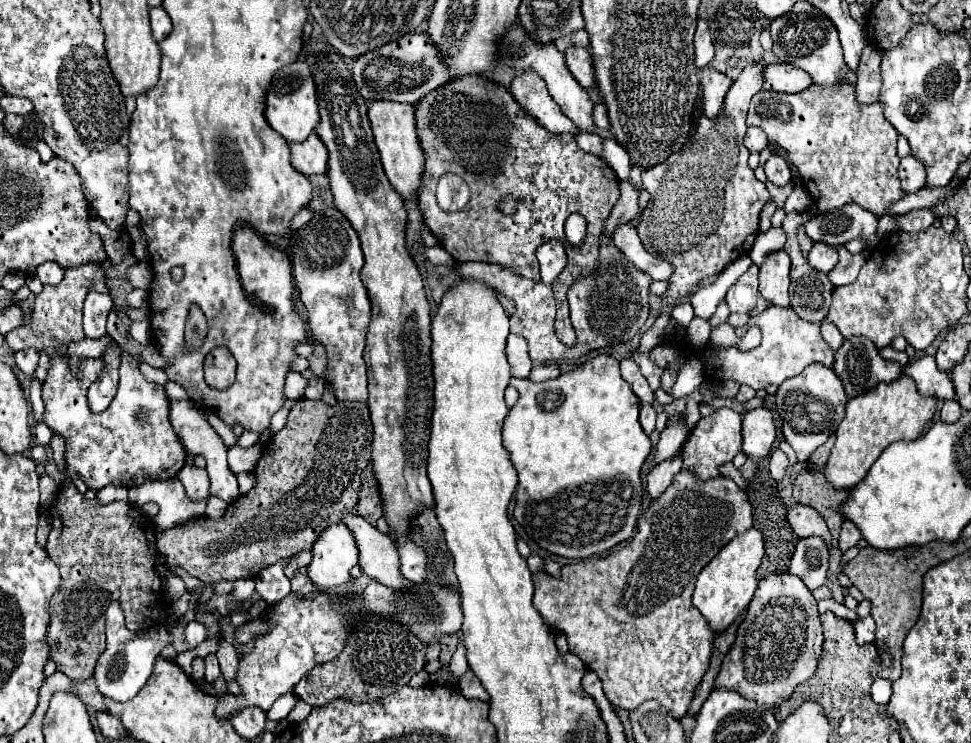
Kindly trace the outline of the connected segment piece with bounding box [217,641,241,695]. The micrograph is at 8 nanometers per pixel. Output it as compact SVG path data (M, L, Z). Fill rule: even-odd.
M221 641L219 645L219 651L217 651L217 657L219 657L219 665L221 665L221 673L225 675L227 679L227 685L229 685L229 693L231 695L241 695L241 687L235 683L235 673L237 673L237 651L231 643L227 641Z

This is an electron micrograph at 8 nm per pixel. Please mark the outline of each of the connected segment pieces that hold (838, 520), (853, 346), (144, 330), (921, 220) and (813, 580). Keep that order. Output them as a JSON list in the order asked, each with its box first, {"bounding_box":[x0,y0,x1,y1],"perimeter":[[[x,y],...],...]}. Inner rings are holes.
[{"bounding_box":[793,469,849,553],"perimeter":[[[805,469],[795,479],[793,497],[795,497],[797,503],[809,505],[809,507],[813,507],[815,511],[821,513],[821,517],[825,519],[825,523],[829,525],[829,529],[833,533],[831,551],[839,553],[837,537],[839,537],[839,531],[841,531],[841,523],[843,523],[843,515],[841,515],[839,507],[847,501],[849,491],[833,489],[833,485],[825,479],[823,471]]]},{"bounding_box":[833,337,901,397],"perimeter":[[[865,337],[847,339],[835,353],[833,369],[843,381],[849,397],[871,391],[879,383],[891,383],[901,377],[901,365],[887,361],[879,355],[879,349]]]},{"bounding_box":[130,320,151,346],"perimeter":[[[149,320],[134,321],[130,327],[130,336],[139,342],[141,345],[146,346],[151,340],[151,324]]]},{"bounding_box":[897,209,935,233],"perimeter":[[[915,209],[915,211],[909,211],[909,213],[897,217],[899,227],[907,233],[925,231],[927,227],[933,225],[933,221],[935,221],[935,213],[929,211],[929,209]]]},{"bounding_box":[789,537,829,591],"perimeter":[[[805,537],[799,539],[795,553],[791,557],[789,573],[801,577],[801,581],[815,591],[825,583],[827,575],[827,561],[829,561],[829,549],[825,547],[823,539],[819,537]]]}]

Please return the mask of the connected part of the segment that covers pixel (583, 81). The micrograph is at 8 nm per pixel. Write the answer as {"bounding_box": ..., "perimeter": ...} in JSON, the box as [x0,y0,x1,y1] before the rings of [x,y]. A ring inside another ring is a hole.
{"bounding_box":[565,47,595,87],"perimeter":[[[567,47],[565,55],[565,63],[571,71],[571,75],[577,79],[577,83],[581,87],[593,87],[595,85],[595,77],[593,77],[593,65],[591,65],[591,55],[587,49],[583,47]]]}

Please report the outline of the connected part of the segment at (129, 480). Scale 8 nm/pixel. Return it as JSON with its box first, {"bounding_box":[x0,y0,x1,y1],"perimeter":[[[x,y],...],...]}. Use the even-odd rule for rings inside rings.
{"bounding_box":[43,353,187,491],"perimeter":[[[121,353],[121,367],[119,367],[119,391],[111,405],[103,413],[91,413],[87,405],[87,389],[89,385],[101,375],[105,363],[101,359],[83,359],[79,363],[79,371],[73,373],[69,367],[69,355],[53,355],[49,361],[49,373],[43,383],[43,403],[45,403],[45,413],[43,413],[43,423],[57,435],[61,435],[67,443],[65,451],[65,463],[67,471],[71,475],[77,475],[79,479],[85,481],[85,485],[93,491],[103,489],[105,485],[123,485],[123,487],[139,487],[141,483],[147,481],[163,481],[175,477],[181,467],[185,465],[187,451],[181,445],[177,433],[173,431],[169,423],[169,399],[165,395],[163,385],[149,383],[137,369],[137,361],[129,353]],[[139,413],[145,413],[145,421],[139,421]]]}

